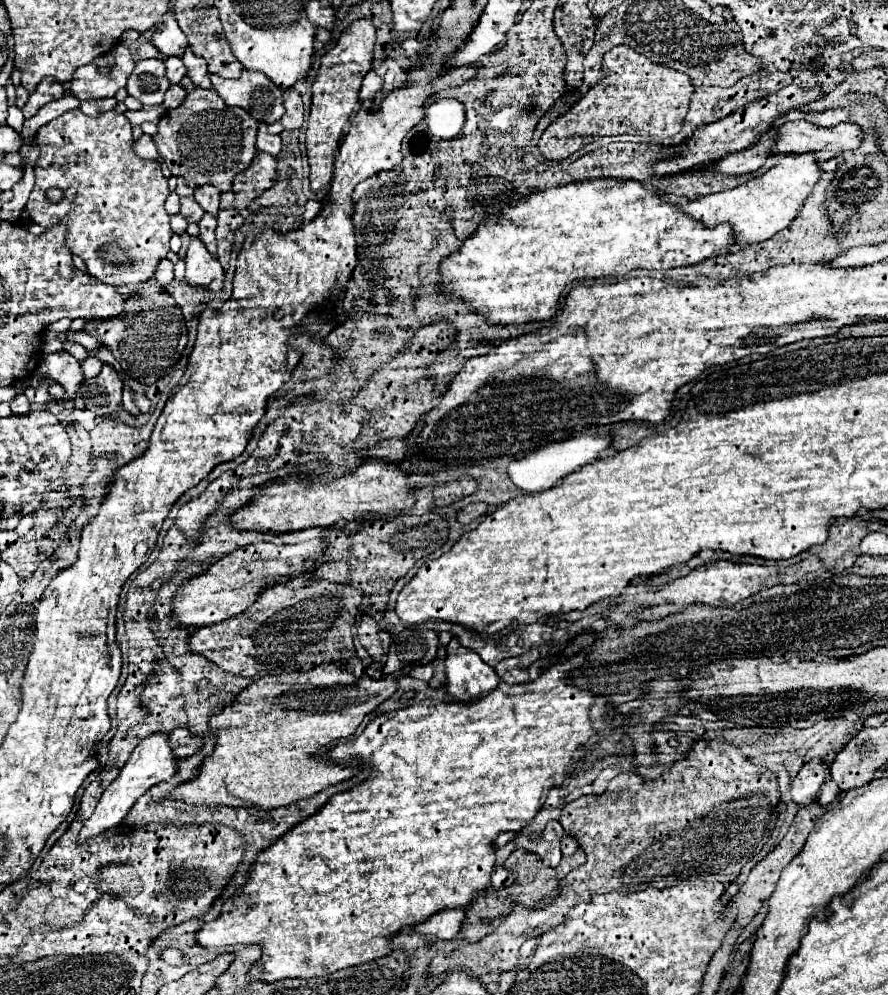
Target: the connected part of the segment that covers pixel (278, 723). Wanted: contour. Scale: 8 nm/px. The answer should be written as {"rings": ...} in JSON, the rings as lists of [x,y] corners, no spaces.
{"rings":[[[337,663],[317,665],[305,673],[291,671],[275,677],[263,677],[249,687],[245,687],[231,705],[215,709],[209,725],[215,735],[213,753],[205,757],[197,775],[181,785],[177,785],[169,797],[183,801],[193,807],[201,805],[227,805],[227,807],[259,807],[275,809],[289,803],[295,803],[303,797],[315,795],[329,785],[345,781],[355,775],[355,767],[335,765],[327,759],[327,751],[335,747],[341,739],[355,733],[363,717],[377,709],[379,703],[389,699],[397,689],[397,683],[391,675],[383,679],[371,679],[367,675],[353,677],[353,673],[341,669]]]}

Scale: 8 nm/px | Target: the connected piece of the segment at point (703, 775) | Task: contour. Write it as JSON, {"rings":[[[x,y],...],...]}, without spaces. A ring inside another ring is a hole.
{"rings":[[[693,741],[687,755],[667,765],[657,779],[647,779],[637,773],[620,773],[610,781],[603,795],[585,795],[565,803],[565,807],[561,809],[559,823],[571,837],[579,841],[579,845],[587,853],[587,861],[559,883],[559,895],[555,899],[549,899],[545,907],[537,909],[525,909],[523,905],[515,905],[513,911],[501,919],[499,927],[493,933],[485,935],[481,941],[449,955],[439,951],[427,967],[427,975],[437,977],[447,971],[465,971],[473,977],[481,977],[485,973],[509,971],[517,967],[519,947],[525,939],[539,937],[549,929],[561,925],[571,907],[575,907],[577,903],[589,903],[595,893],[629,893],[643,891],[645,887],[663,889],[667,885],[675,885],[679,879],[685,879],[689,875],[737,873],[771,839],[777,823],[777,803],[779,787],[775,773],[767,767],[753,765],[751,759],[741,753],[741,749],[721,741]]]}

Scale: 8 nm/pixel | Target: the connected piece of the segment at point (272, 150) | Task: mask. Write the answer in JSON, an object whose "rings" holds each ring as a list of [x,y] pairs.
{"rings":[[[261,121],[259,123],[259,133],[257,133],[257,149],[265,151],[273,157],[277,157],[277,153],[281,151],[281,137],[279,135],[271,135],[267,131],[267,125]]]}

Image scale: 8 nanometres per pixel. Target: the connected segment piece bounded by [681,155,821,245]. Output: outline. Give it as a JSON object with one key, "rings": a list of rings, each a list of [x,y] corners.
{"rings":[[[787,155],[781,157],[779,165],[773,165],[763,175],[753,177],[735,189],[693,199],[681,205],[681,211],[693,217],[695,221],[701,221],[705,227],[717,227],[721,223],[729,223],[733,229],[733,241],[737,245],[757,245],[767,241],[769,237],[775,235],[775,231],[781,231],[785,229],[785,225],[791,223],[805,195],[809,195],[819,177],[821,169],[817,161],[811,159],[811,155],[799,155],[799,157]]]}

